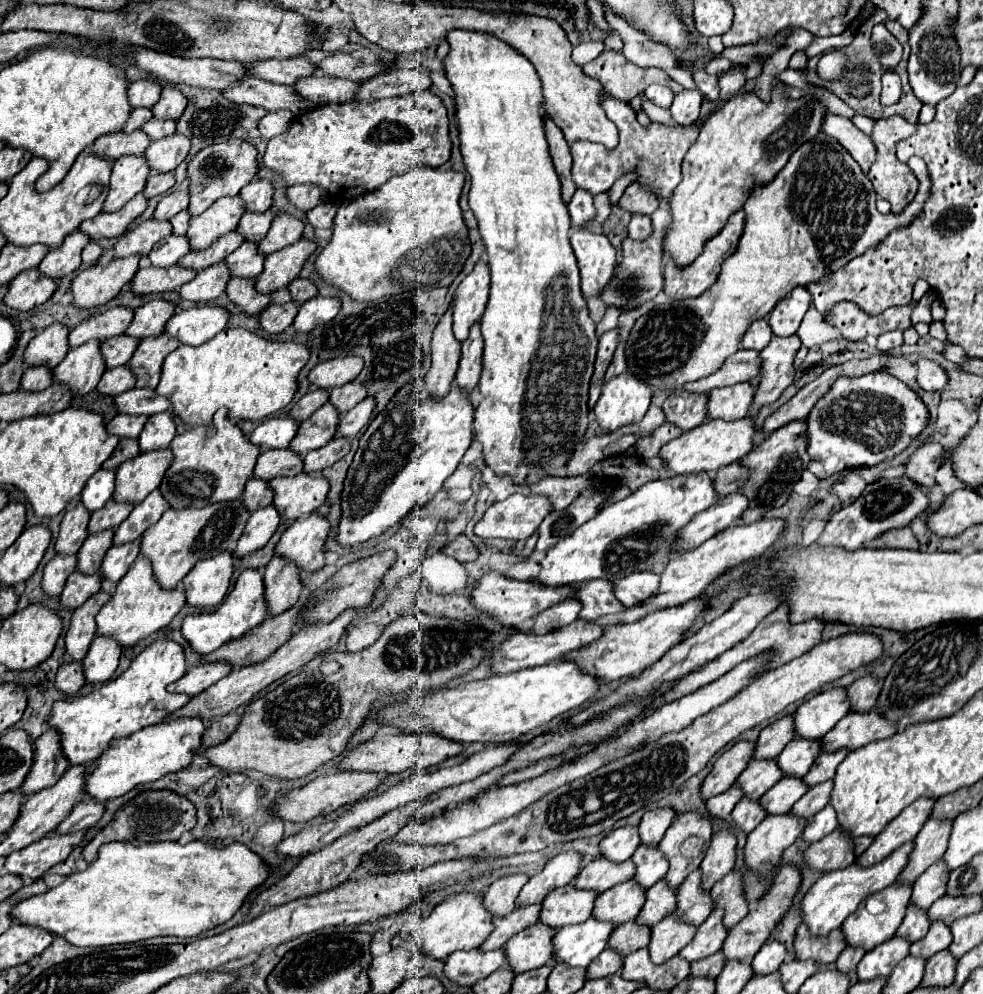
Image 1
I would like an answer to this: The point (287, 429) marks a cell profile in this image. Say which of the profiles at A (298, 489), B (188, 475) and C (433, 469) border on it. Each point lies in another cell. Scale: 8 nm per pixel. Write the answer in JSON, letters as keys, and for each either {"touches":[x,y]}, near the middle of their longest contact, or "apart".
{"A":"apart","B":{"touches":[254,443]},"C":"apart"}

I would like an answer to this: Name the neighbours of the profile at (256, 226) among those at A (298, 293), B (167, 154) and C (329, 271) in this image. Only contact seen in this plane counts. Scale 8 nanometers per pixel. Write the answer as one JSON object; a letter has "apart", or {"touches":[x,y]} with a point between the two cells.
{"A":"apart","B":"apart","C":"apart"}

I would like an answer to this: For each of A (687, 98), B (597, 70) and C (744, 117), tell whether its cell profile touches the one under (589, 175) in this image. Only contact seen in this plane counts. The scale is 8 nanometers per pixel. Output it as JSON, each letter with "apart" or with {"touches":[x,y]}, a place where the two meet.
{"A":{"touches":[685,126]},"B":{"touches":[615,98]},"C":{"touches":[681,164]}}

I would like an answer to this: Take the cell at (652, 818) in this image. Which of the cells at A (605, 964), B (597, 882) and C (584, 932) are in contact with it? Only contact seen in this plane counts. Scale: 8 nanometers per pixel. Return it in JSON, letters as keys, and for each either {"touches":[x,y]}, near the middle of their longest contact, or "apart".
{"A":"apart","B":"apart","C":"apart"}

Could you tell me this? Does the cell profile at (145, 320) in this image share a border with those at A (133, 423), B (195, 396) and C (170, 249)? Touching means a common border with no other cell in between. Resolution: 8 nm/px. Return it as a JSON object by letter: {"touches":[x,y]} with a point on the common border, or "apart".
{"A":"apart","B":"apart","C":"apart"}

